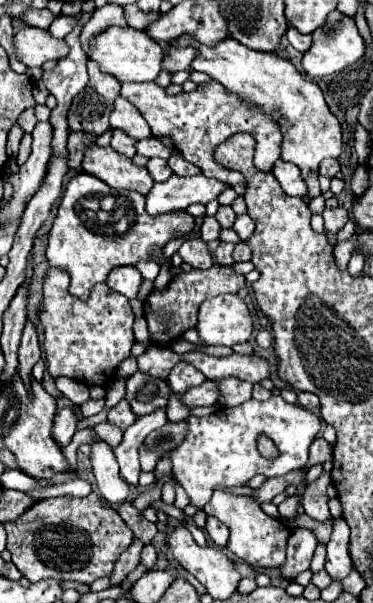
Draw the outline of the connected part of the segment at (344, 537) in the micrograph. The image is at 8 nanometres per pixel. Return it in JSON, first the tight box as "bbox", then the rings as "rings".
{"bbox":[325,517,353,581],"rings":[[[337,517],[333,521],[333,533],[327,543],[327,563],[325,563],[325,571],[337,581],[343,579],[353,567],[347,547],[349,547],[349,527],[343,517]]]}

